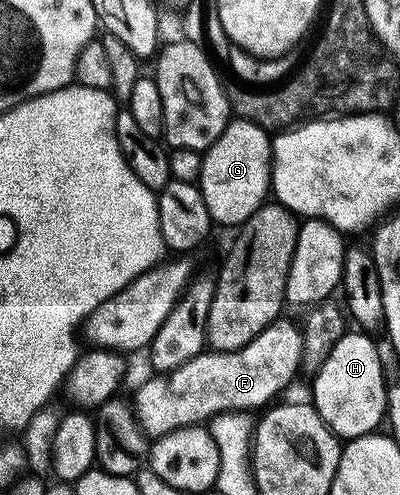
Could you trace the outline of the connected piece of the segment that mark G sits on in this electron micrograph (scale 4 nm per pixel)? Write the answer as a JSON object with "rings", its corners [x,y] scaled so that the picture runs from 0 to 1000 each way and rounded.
{"rings":[[[575,240],[558,271],[538,279],[533,297],[515,299],[503,317],[498,378],[535,455],[610,453],[665,410],[678,388],[675,269],[625,242]]]}

